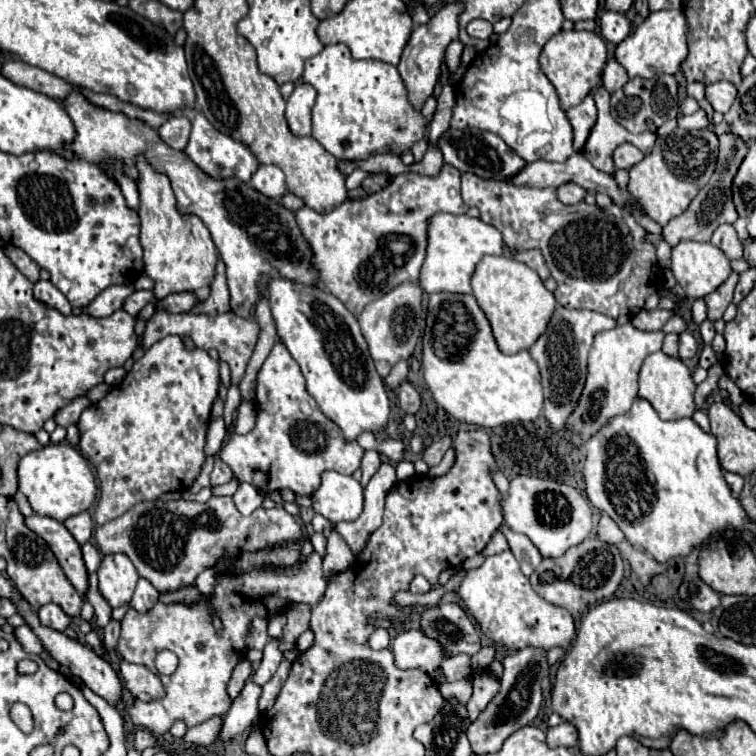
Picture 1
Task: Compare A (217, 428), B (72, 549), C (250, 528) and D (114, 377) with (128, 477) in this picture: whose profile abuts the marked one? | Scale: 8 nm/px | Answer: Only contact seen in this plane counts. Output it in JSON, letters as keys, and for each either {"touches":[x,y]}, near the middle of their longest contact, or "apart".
{"A":{"touches":[205,439]},"B":"apart","C":{"touches":[127,511]},"D":{"touches":[121,381]}}

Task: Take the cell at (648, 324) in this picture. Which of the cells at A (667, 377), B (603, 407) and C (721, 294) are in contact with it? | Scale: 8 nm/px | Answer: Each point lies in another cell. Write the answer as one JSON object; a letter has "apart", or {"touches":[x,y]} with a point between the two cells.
{"A":"apart","B":{"touches":[643,330]},"C":"apart"}

